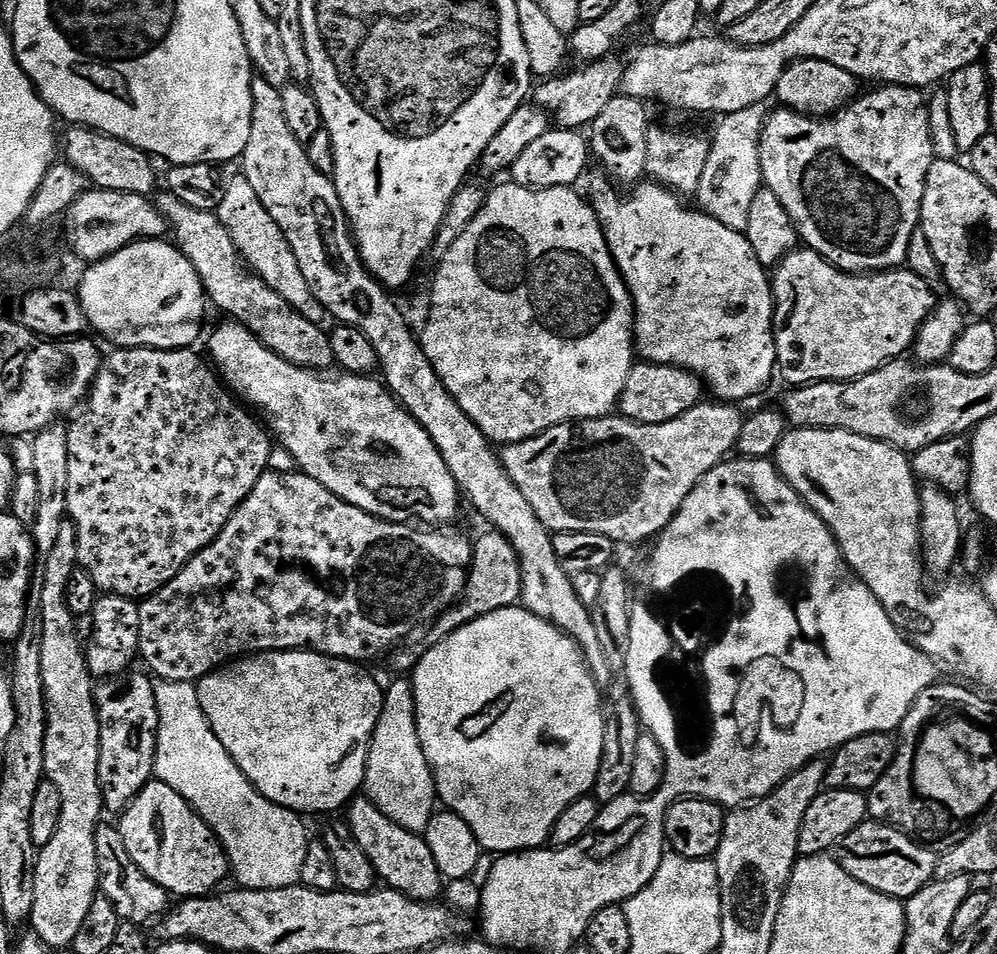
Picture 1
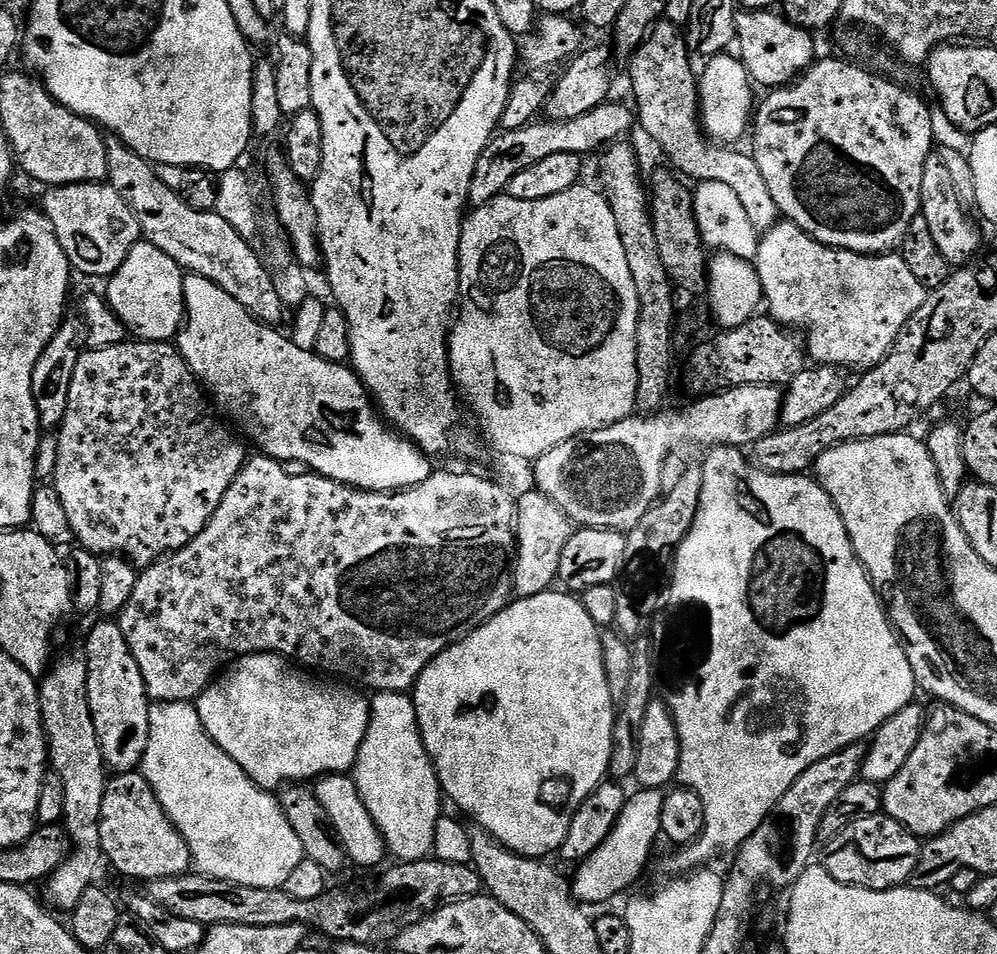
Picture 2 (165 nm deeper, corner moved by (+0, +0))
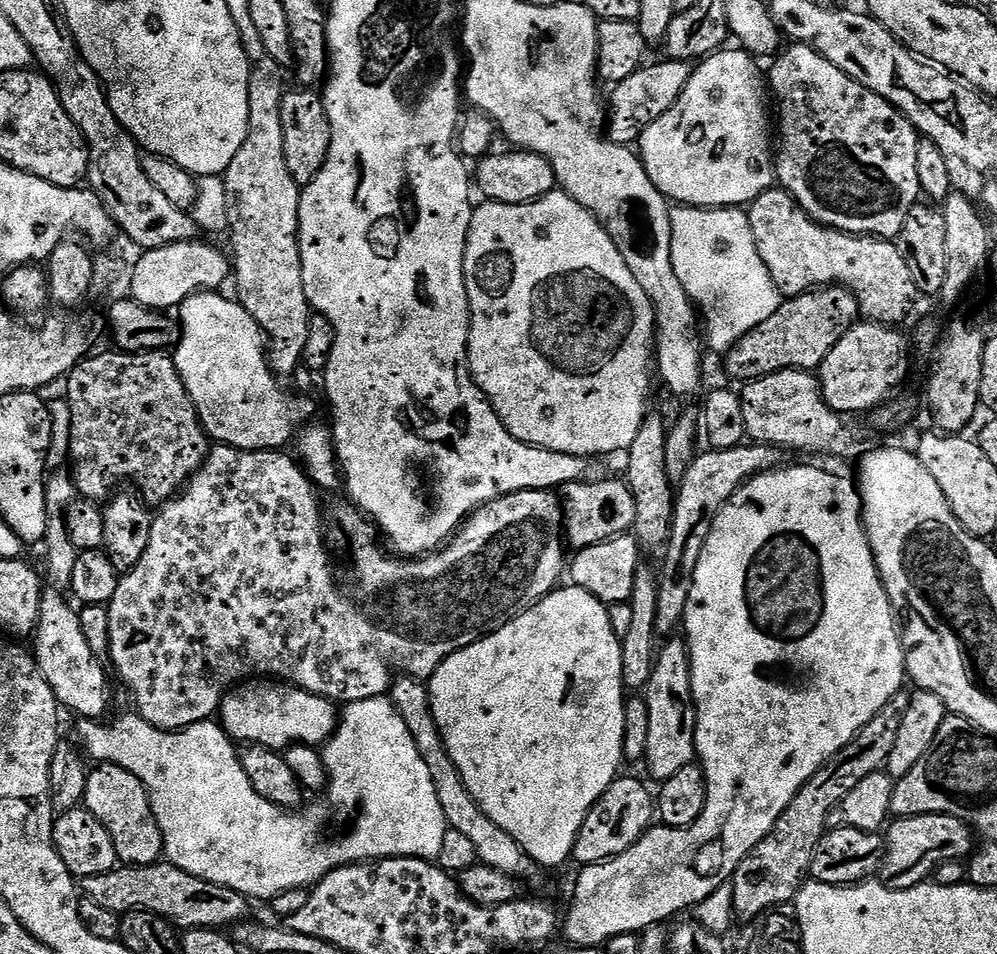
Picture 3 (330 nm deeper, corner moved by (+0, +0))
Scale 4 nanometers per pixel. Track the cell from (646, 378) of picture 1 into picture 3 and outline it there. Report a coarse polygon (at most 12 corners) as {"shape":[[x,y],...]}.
{"shape":[[849,288],[785,299],[727,349],[739,382],[819,369],[861,316]]}

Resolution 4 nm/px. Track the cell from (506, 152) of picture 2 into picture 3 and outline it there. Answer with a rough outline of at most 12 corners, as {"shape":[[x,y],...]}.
{"shape":[[645,63],[611,89],[608,139],[635,145],[678,102],[693,65]]}

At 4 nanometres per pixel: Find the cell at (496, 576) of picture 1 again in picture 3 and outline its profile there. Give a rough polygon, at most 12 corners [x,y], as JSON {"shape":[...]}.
{"shape":[[623,479],[565,484],[563,531],[576,550],[631,533]]}

